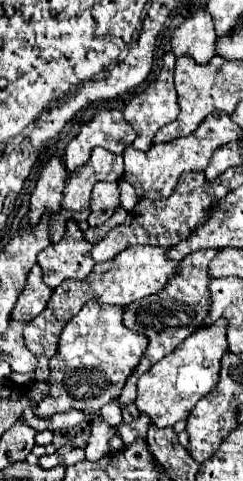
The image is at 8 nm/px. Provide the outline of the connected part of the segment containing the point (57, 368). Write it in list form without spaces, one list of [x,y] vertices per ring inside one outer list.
[[[88,301],[64,327],[58,339],[58,351],[50,359],[50,391],[36,407],[36,415],[48,419],[54,413],[70,409],[98,411],[102,405],[120,395],[118,391],[124,387],[134,367],[138,367],[138,361],[148,345],[142,333],[134,333],[122,325],[122,309],[122,305]]]

